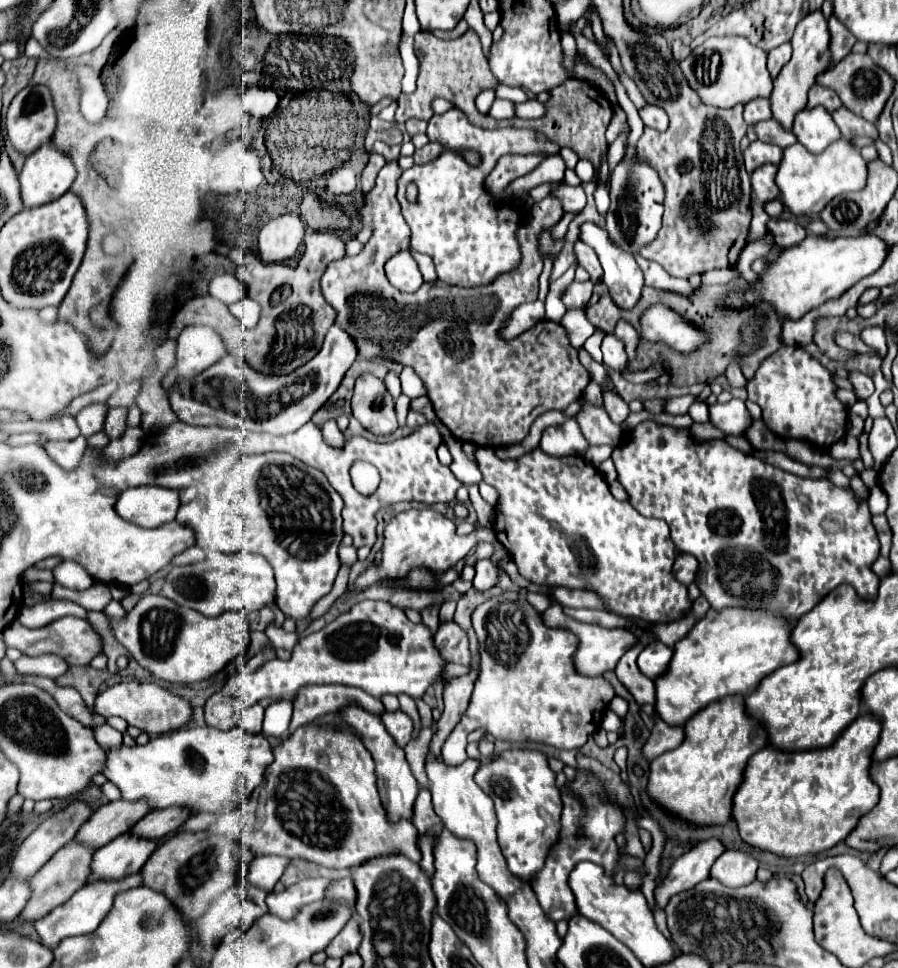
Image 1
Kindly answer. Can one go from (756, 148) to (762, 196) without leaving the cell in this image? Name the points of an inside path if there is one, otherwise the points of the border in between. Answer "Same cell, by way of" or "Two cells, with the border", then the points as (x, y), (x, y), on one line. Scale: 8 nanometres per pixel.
Two cells, with the border (749, 175), (751, 175), (751, 173), (756, 168), (759, 168), (764, 164), (770, 163), (778, 166)

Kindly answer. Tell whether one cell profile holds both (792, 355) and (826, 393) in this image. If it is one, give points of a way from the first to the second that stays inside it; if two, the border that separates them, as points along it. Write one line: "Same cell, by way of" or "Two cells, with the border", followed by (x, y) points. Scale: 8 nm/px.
Same cell, by way of (804, 380)

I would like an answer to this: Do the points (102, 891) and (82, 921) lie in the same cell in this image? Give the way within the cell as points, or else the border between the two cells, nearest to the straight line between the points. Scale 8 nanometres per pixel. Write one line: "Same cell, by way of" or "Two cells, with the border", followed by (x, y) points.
Same cell, by way of (91, 898)

